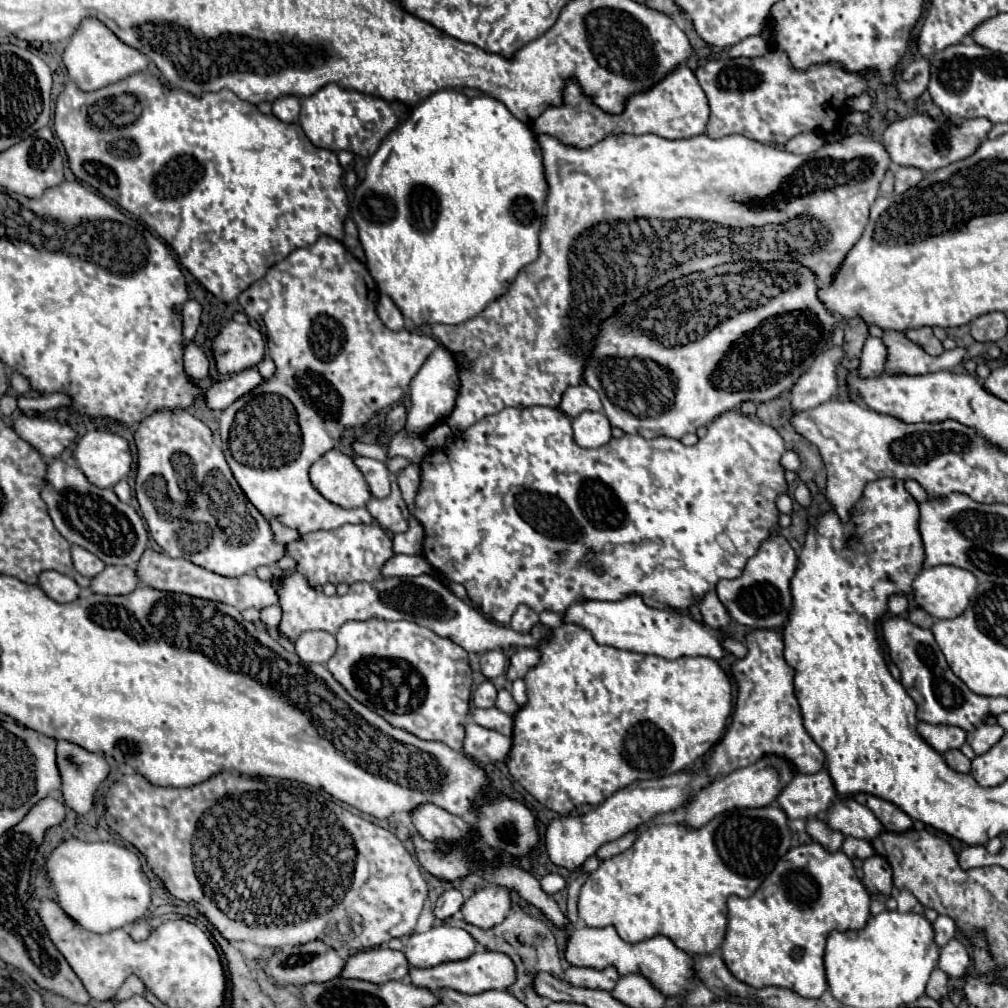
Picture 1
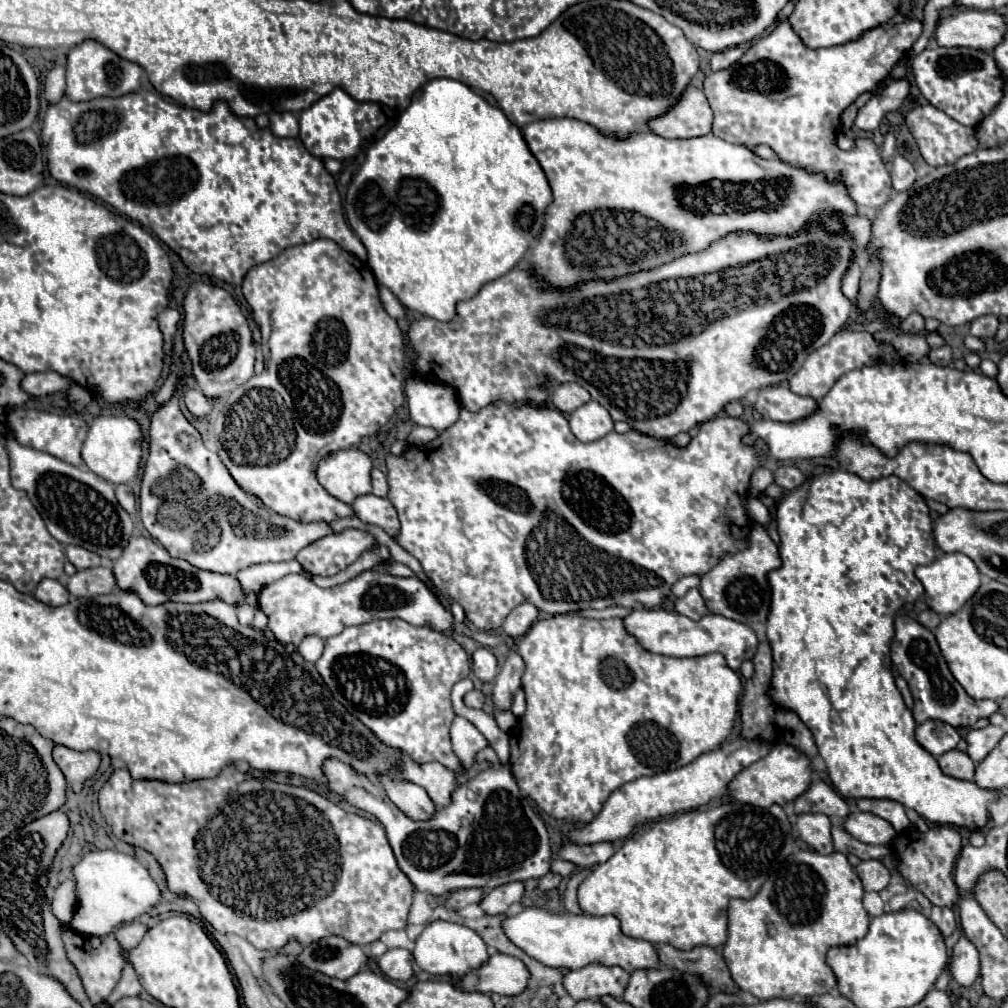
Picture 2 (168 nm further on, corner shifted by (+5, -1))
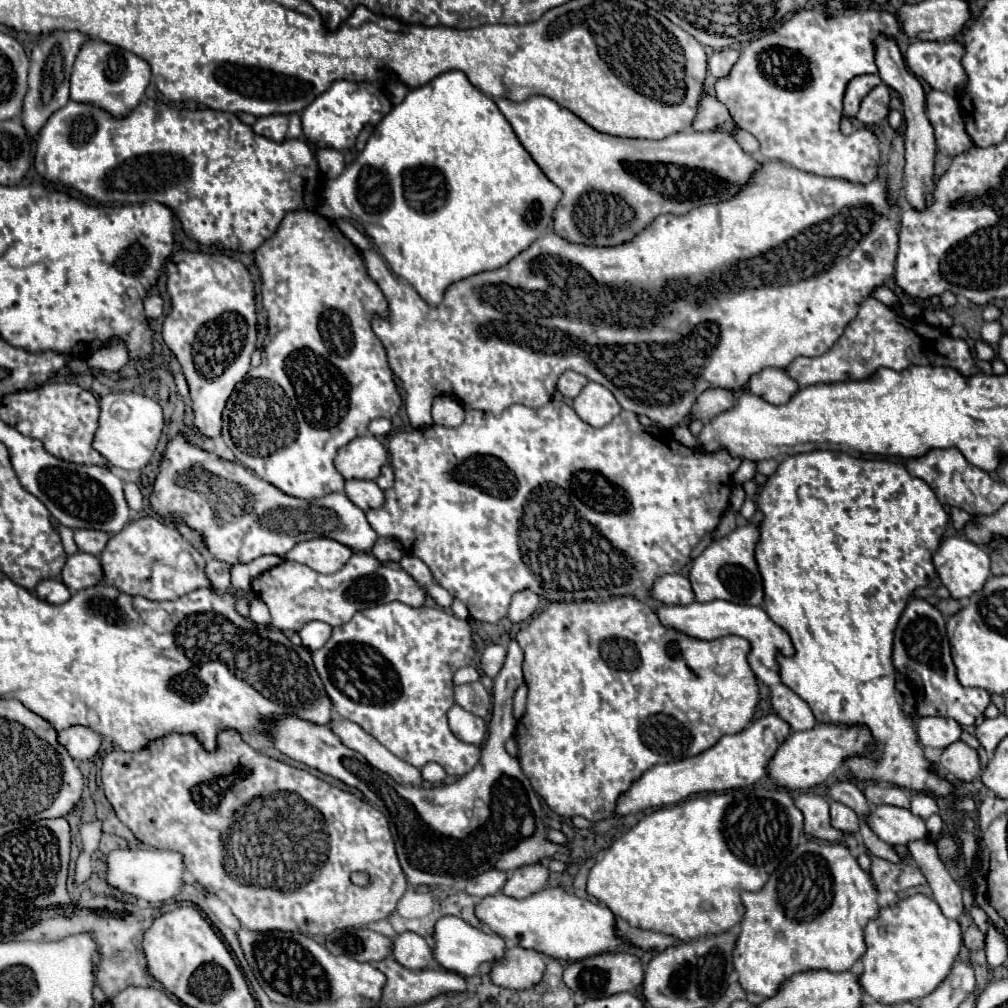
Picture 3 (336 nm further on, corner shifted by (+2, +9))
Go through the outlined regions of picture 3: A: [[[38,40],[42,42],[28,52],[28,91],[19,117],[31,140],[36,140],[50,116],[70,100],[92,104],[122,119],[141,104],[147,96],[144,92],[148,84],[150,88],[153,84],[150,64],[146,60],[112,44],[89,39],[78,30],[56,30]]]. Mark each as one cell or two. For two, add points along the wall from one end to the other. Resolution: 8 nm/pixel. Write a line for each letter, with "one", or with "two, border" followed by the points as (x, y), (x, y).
A: two, border (88, 38), (73, 61), (69, 77), (68, 97), (70, 99)

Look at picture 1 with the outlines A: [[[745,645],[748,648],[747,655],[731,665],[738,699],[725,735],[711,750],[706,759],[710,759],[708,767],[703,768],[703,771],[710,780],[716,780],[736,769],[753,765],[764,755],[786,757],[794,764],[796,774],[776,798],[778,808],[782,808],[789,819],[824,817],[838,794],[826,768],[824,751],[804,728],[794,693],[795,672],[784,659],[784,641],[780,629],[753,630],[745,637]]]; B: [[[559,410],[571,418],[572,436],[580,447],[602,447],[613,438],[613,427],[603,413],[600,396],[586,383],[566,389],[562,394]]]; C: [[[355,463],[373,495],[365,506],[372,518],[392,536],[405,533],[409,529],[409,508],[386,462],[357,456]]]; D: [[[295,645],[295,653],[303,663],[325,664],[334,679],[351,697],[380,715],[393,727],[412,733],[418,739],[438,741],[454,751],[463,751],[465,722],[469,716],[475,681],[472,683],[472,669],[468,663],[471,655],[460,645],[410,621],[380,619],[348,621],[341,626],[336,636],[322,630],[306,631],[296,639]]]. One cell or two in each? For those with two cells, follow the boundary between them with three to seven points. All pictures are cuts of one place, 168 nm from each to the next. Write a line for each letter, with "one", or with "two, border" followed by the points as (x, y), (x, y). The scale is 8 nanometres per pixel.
A: two, border (825, 767), (812, 773), (796, 773)
B: two, border (602, 411), (586, 410), (571, 418)
C: two, border (392, 479), (389, 493), (386, 496), (381, 498), (373, 496)
D: two, border (335, 636), (336, 647), (326, 664)

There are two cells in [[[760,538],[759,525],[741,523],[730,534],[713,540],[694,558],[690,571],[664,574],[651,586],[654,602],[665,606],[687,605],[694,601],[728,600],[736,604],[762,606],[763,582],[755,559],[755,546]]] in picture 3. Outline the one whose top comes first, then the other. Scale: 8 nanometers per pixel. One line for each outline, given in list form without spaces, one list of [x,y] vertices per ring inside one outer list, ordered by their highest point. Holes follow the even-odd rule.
[[[741,523],[730,534],[711,541],[699,556],[691,560],[692,568],[685,574],[692,585],[695,601],[703,603],[711,600],[728,600],[736,604],[761,607],[764,588],[754,553],[758,538],[759,525]]]
[[[684,573],[664,574],[651,586],[654,602],[665,606],[687,605],[695,601],[692,585]]]

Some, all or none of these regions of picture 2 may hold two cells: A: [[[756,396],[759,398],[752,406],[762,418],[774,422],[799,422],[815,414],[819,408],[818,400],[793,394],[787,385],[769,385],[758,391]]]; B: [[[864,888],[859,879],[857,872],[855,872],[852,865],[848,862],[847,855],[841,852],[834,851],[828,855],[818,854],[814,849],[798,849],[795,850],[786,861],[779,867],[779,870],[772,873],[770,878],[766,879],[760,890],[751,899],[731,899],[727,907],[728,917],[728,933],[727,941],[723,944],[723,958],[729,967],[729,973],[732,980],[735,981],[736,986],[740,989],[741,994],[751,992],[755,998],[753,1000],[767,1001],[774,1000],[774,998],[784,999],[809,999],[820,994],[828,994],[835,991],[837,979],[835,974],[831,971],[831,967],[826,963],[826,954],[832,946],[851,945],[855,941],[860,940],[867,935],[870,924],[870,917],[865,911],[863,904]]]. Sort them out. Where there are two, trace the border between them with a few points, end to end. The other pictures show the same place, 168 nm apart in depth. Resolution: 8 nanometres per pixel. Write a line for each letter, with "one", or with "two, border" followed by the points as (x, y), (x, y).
A: one
B: one

